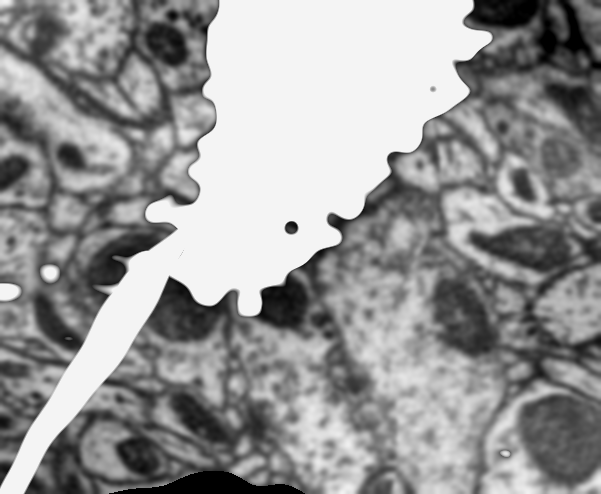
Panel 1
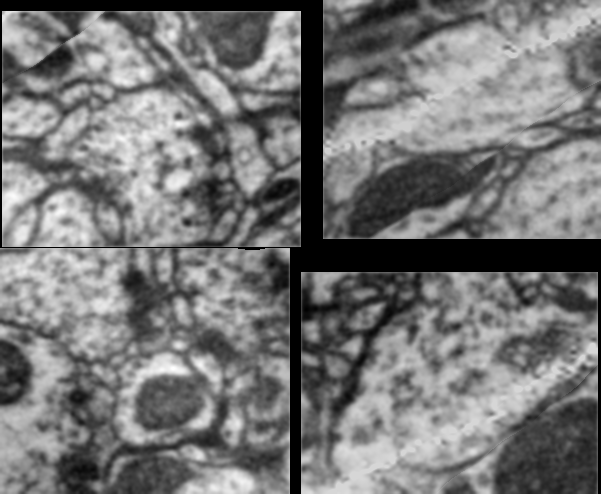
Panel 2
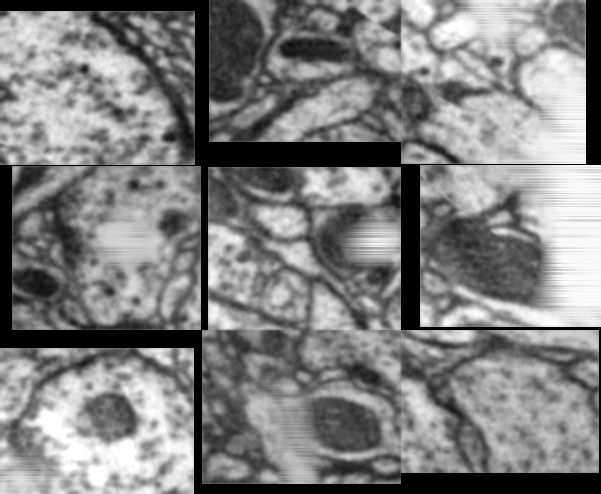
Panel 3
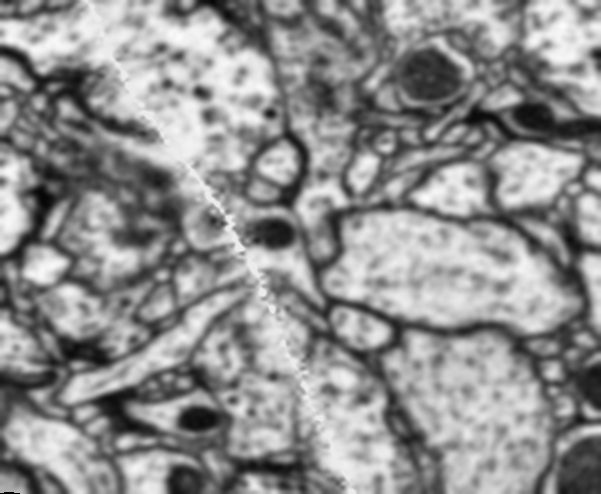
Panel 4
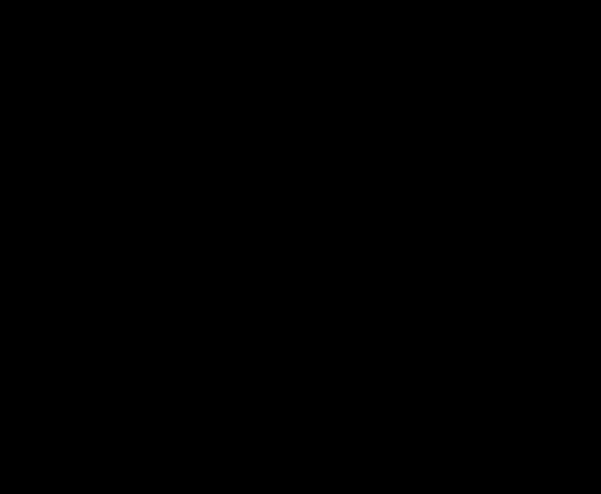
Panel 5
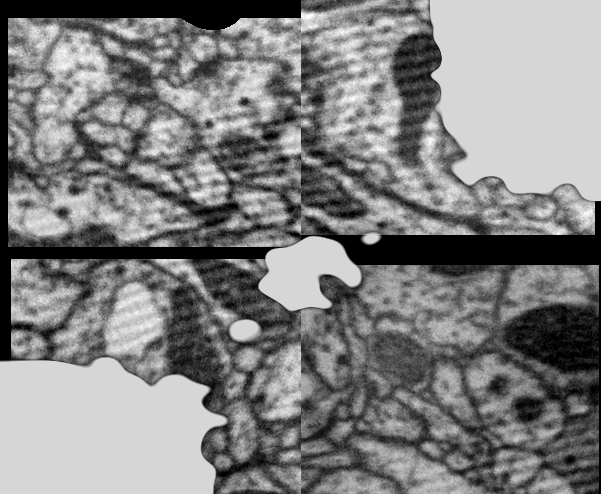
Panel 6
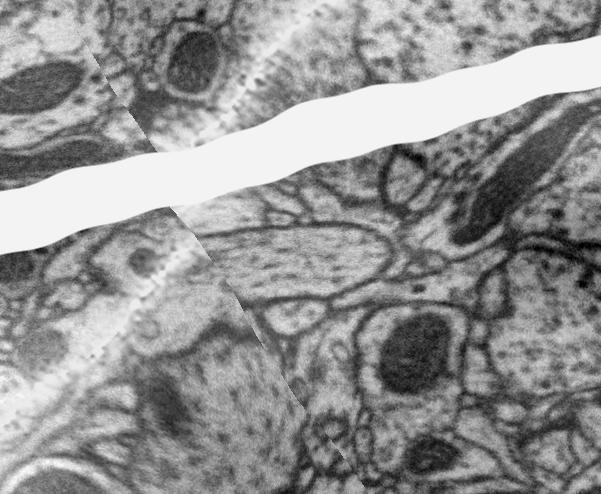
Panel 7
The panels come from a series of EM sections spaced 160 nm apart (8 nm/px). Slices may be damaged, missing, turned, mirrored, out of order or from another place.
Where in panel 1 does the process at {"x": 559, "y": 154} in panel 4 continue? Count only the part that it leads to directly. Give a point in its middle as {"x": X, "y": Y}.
{"x": 421, "y": 165}

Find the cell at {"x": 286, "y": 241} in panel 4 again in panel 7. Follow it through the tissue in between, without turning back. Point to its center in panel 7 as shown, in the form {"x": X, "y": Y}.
{"x": 476, "y": 213}

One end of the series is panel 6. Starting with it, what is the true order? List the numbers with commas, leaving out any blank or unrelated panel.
6, 1, 7, 4, 3, 2

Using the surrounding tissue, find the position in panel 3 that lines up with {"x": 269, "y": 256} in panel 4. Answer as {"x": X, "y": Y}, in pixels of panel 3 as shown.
{"x": 330, "y": 72}

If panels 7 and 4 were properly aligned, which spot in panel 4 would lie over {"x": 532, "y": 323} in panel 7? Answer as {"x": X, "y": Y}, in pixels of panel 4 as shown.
{"x": 129, "y": 313}

